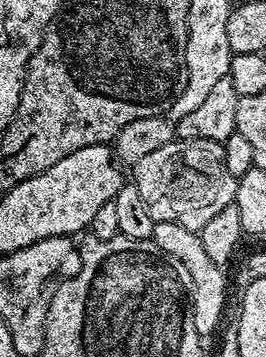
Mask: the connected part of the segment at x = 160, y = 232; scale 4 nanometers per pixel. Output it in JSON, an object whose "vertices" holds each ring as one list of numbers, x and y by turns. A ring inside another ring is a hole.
{"vertices":[[156,222,152,231,152,241,162,250,166,250,166,254,170,254,170,258,178,258,178,262,182,262,182,266,186,266,186,270,190,274,194,330,198,330,198,334,202,338,208,338,215,332,217,335,222,324,220,319,224,316,224,303,228,300,228,280,224,277,225,269,206,255,200,233,186,230,186,226,178,226,178,222]]}

